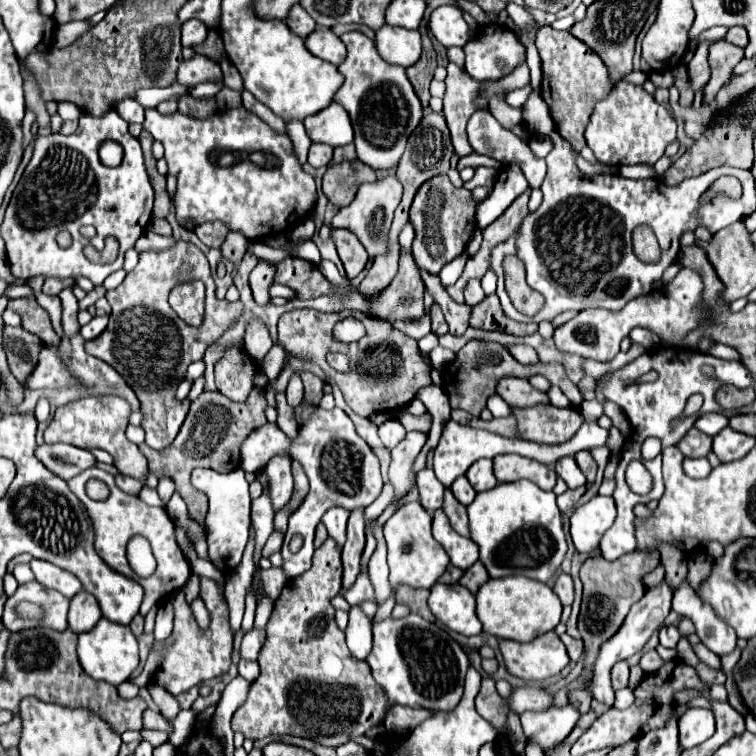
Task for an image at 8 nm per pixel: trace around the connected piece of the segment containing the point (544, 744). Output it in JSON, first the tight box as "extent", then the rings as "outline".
{"extent":[521,704,579,750],"outline":[[[573,704],[551,706],[539,712],[523,712],[521,724],[529,740],[537,742],[543,750],[555,748],[563,738],[569,736],[573,726],[579,720],[579,708]]]}

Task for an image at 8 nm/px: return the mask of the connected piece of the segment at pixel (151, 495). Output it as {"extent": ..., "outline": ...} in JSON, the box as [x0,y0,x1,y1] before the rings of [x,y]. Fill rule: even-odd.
{"extent":[139,486,166,509],"outline":[[[144,486],[139,493],[139,497],[148,505],[158,506],[165,509],[166,504],[163,504],[162,500],[159,498],[156,488],[151,489],[148,486]]]}

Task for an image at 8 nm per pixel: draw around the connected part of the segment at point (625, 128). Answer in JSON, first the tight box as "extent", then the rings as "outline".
{"extent":[585,80,677,168],"outline":[[[619,80],[613,86],[611,96],[603,98],[593,108],[585,140],[601,164],[619,168],[623,164],[655,164],[663,156],[667,144],[675,140],[675,130],[677,124],[673,116],[665,110],[665,106],[657,104],[643,86]]]}

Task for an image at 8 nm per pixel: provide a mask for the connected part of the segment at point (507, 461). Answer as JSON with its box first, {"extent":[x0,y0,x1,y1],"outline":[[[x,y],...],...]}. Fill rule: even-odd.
{"extent":[493,454,557,490],"outline":[[[503,454],[493,458],[495,478],[499,482],[517,482],[517,480],[531,480],[541,490],[553,490],[557,474],[551,466],[545,466],[537,460],[523,458],[519,454]]]}

